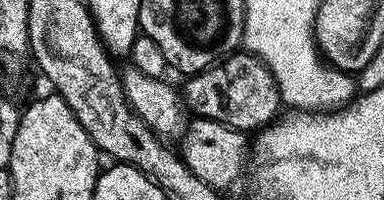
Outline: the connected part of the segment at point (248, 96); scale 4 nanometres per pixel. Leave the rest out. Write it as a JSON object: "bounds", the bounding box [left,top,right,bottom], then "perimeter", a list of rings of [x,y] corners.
{"bounds":[180,51,283,134],"perimeter":[[[235,51],[225,61],[214,65],[211,69],[187,76],[185,81],[186,86],[181,86],[180,92],[187,110],[194,117],[219,121],[227,125],[229,129],[239,129],[244,134],[249,134],[250,129],[254,129],[253,131],[265,129],[279,116],[278,109],[283,108],[282,96],[272,71],[268,71],[268,67],[259,57],[254,57],[245,51]]]}

